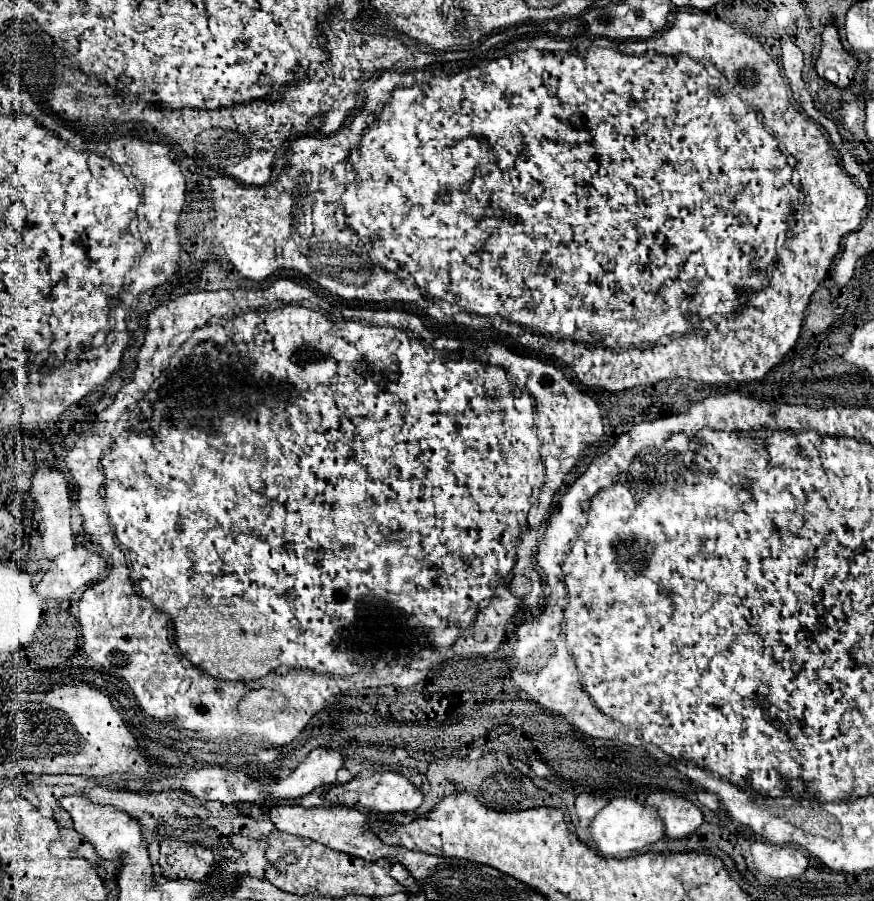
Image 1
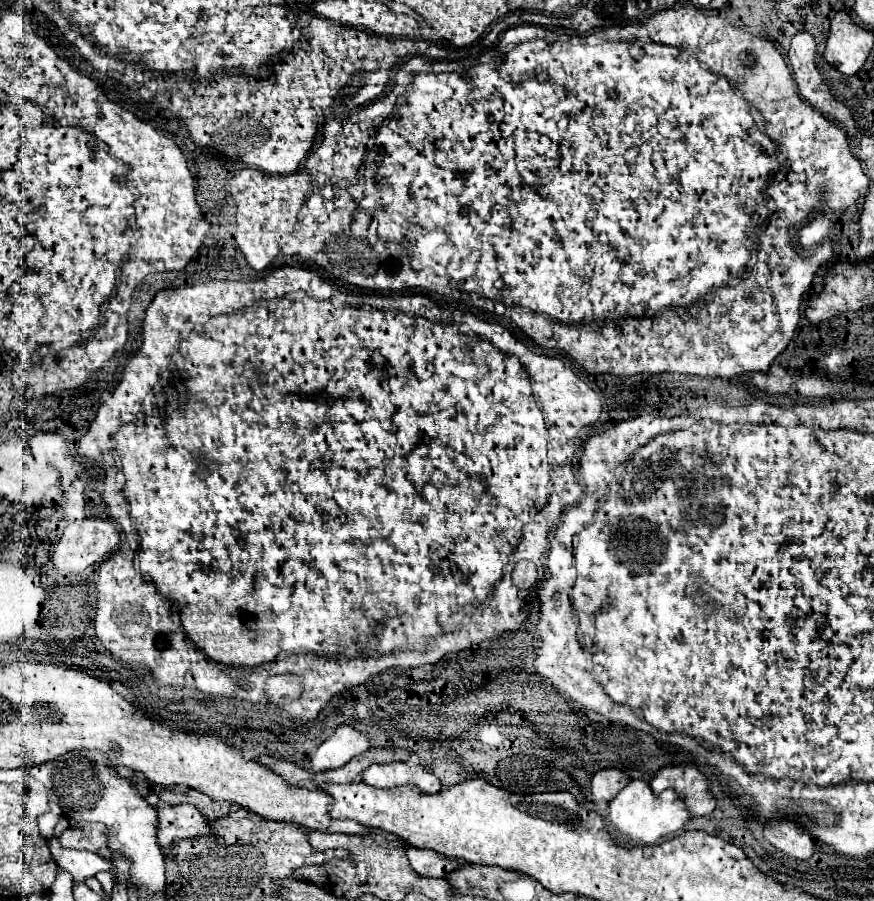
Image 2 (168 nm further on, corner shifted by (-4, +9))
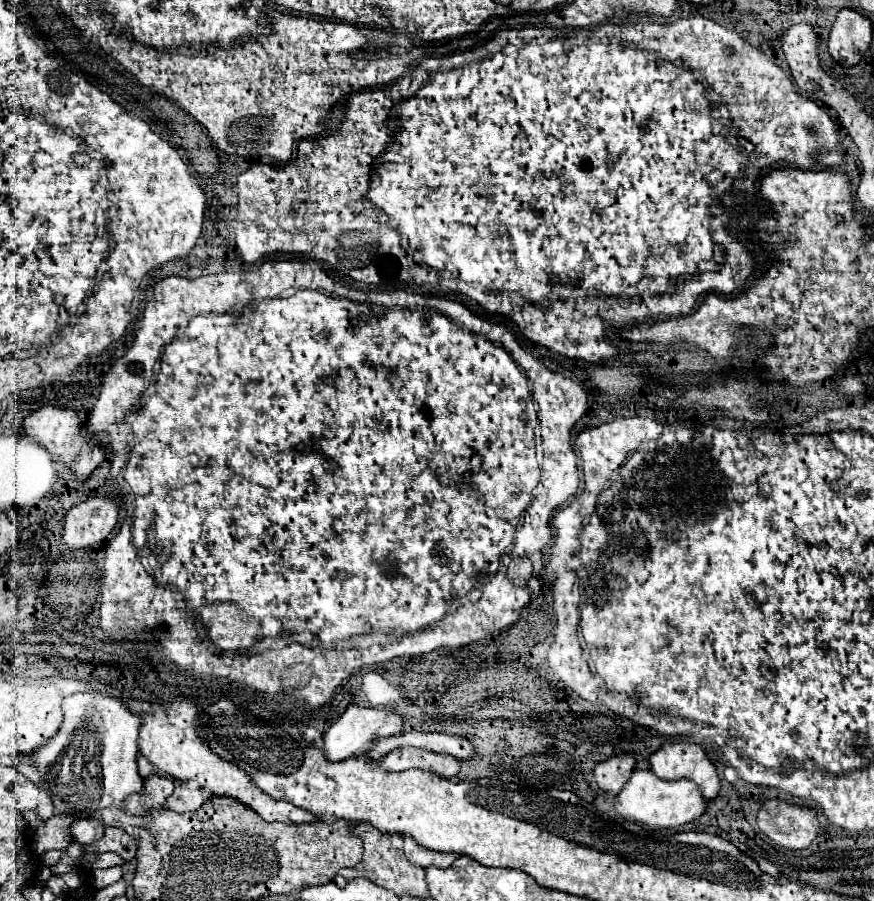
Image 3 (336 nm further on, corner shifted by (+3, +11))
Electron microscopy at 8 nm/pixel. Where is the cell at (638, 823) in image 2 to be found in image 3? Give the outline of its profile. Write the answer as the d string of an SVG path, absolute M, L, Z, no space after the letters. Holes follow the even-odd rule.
M635 769L623 791L617 795L615 809L621 817L639 823L645 829L677 829L689 821L701 817L707 809L707 801L701 789L691 779L665 781L655 777L651 771Z

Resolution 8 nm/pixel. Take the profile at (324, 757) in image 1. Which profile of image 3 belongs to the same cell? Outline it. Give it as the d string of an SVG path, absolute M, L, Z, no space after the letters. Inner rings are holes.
M351 703L345 709L345 713L337 719L337 723L333 723L329 727L329 731L325 733L323 751L325 751L327 759L343 761L343 759L349 759L353 755L359 755L359 753L367 751L377 739L399 735L403 731L405 731L405 721L399 713L389 711L389 709L371 709L371 707L361 707L357 703Z

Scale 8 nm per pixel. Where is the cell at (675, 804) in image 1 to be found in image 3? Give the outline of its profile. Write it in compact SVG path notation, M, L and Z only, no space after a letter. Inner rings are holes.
M685 741L665 743L649 757L649 763L651 771L661 779L693 779L701 787L707 801L715 799L721 789L717 769L701 745Z

